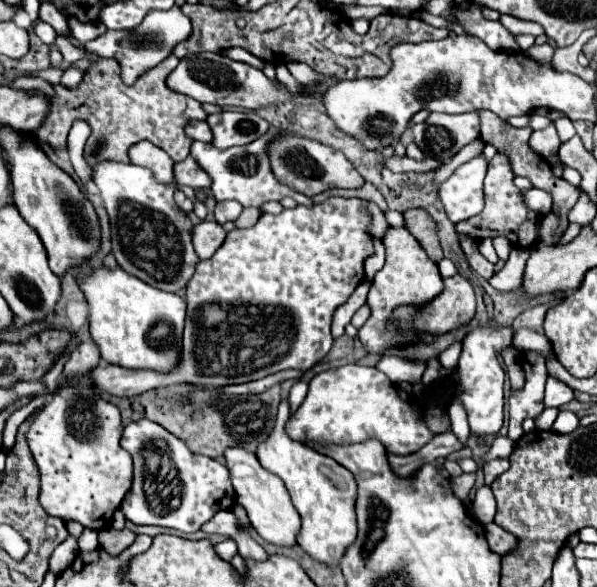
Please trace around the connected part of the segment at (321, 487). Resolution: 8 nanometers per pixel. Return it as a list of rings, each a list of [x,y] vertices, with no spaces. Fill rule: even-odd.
[[[282,399],[274,431],[270,433],[270,439],[266,443],[258,445],[258,461],[260,465],[278,475],[296,507],[296,511],[302,517],[302,529],[298,533],[298,545],[318,563],[334,567],[340,563],[346,549],[356,541],[356,479],[354,475],[338,465],[332,457],[320,455],[314,449],[308,449],[300,443],[294,443],[288,439],[284,431],[284,423],[290,417],[290,403],[288,399]]]

